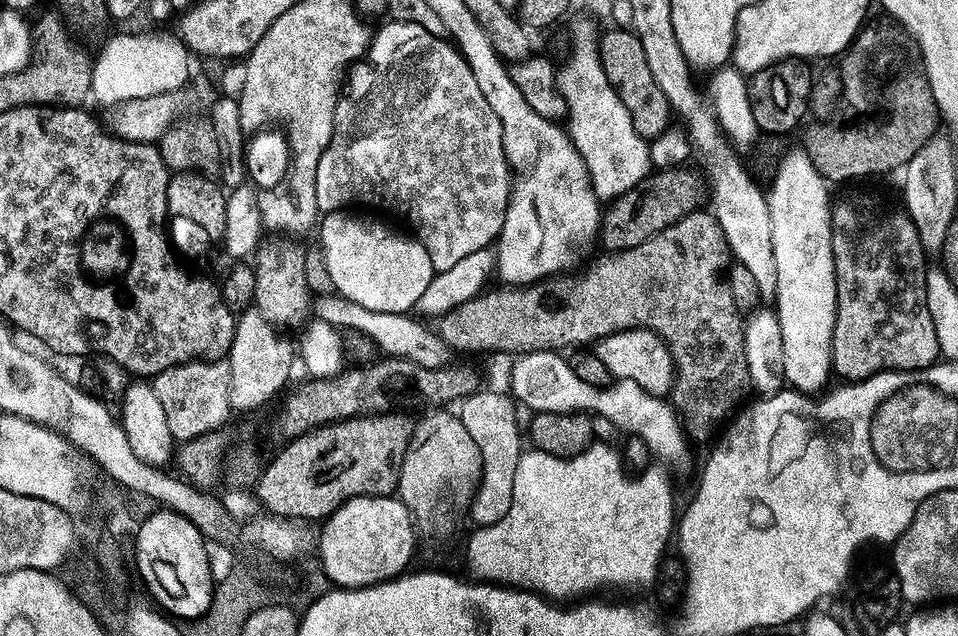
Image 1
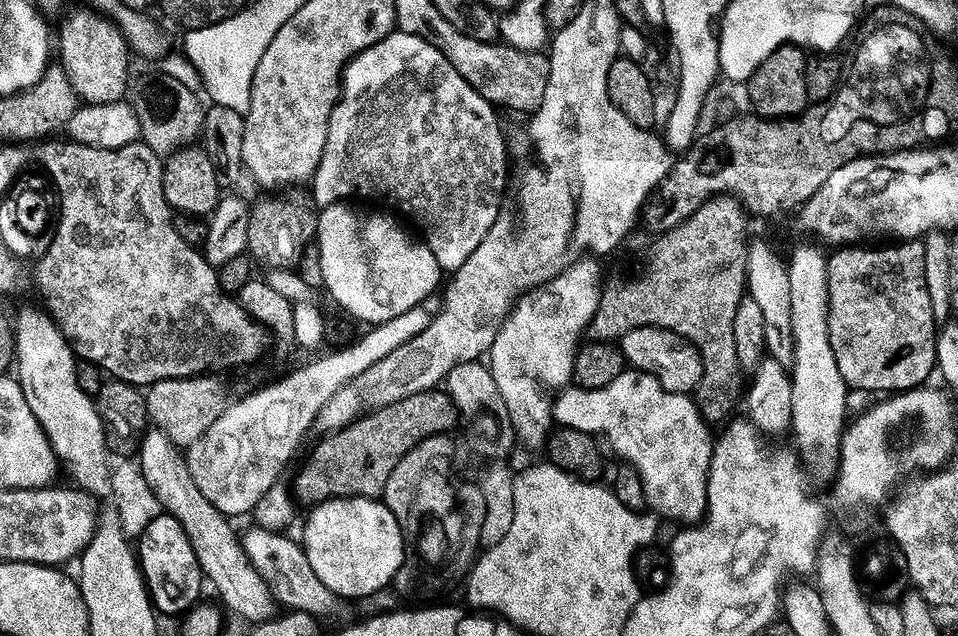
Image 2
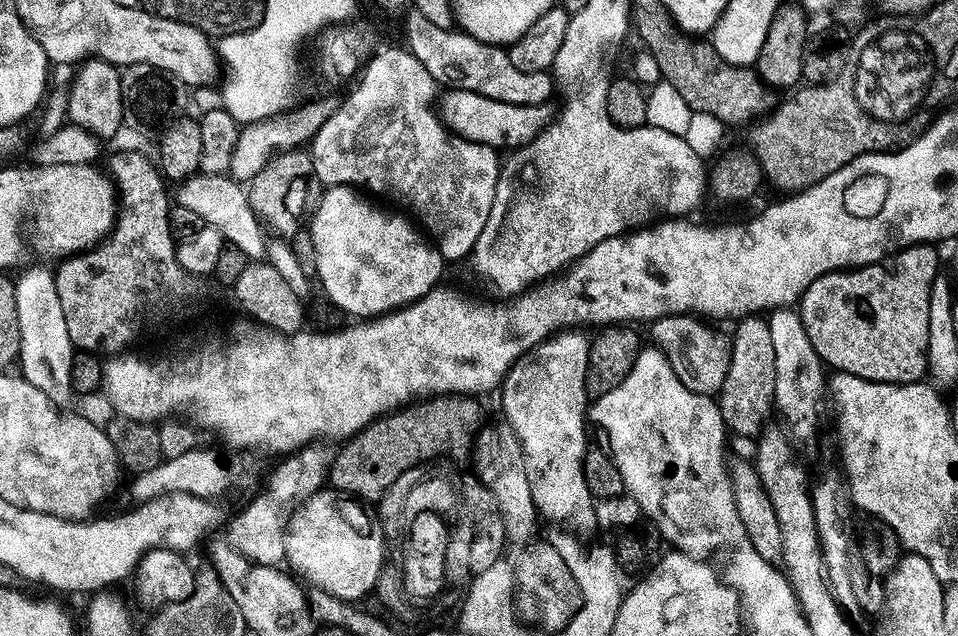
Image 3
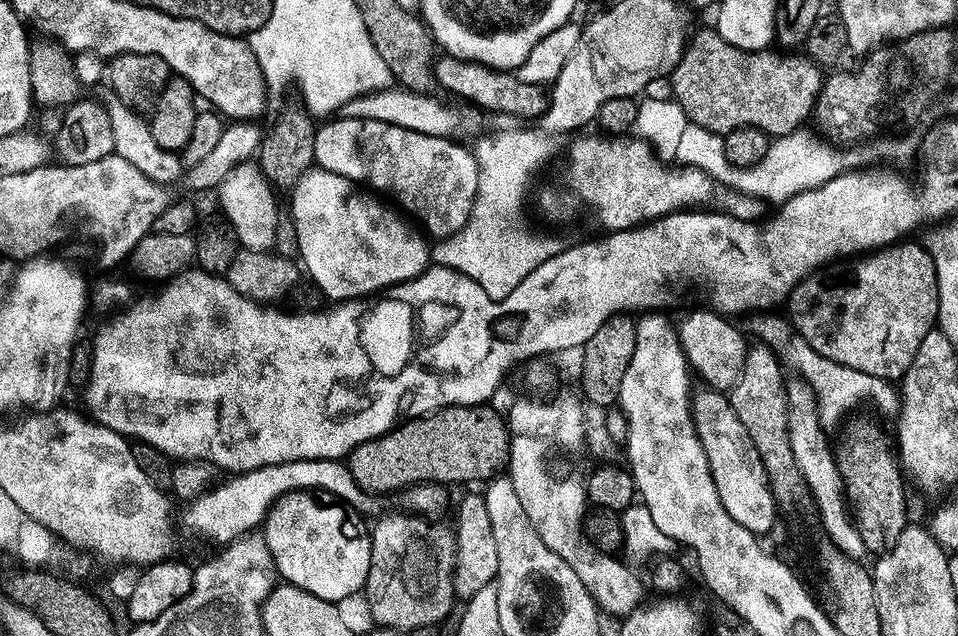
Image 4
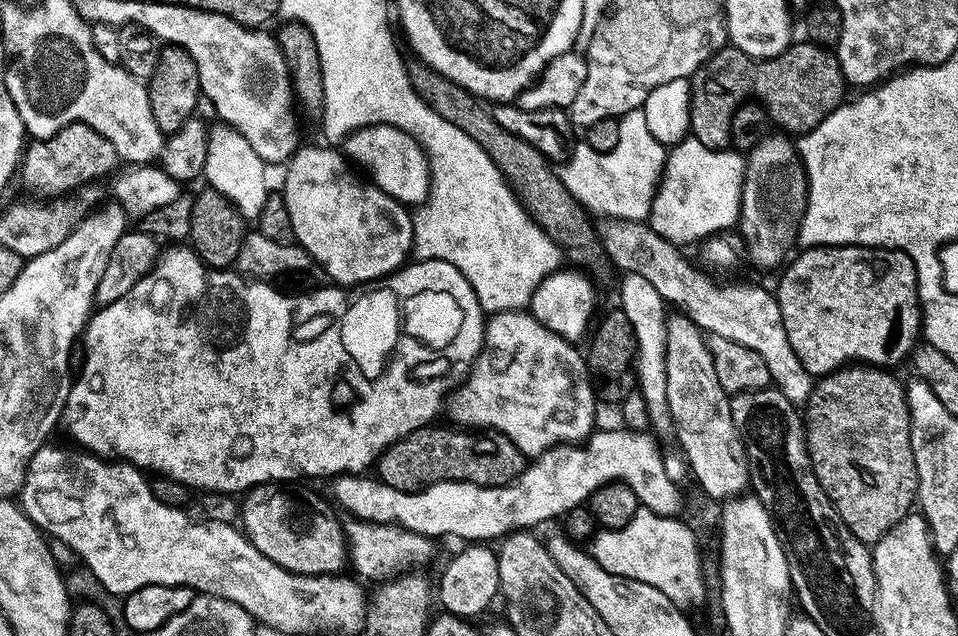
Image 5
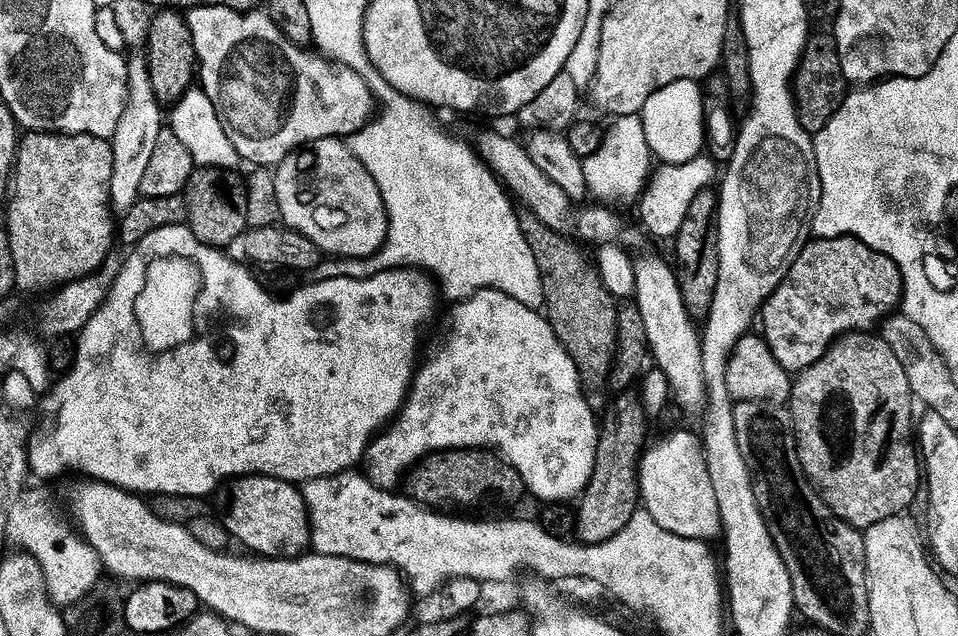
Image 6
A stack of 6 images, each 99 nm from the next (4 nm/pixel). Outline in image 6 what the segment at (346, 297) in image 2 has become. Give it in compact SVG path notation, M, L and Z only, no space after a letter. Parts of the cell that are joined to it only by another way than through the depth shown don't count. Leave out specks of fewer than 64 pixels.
M318 138L275 165L280 219L332 258L372 258L388 233L388 215L374 178L343 139Z

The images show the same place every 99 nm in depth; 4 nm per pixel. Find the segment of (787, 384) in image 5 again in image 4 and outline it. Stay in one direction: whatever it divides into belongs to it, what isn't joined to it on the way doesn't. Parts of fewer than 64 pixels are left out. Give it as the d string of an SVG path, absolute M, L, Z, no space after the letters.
M756 314L751 317L752 332L755 339L764 344L771 352L775 352L785 361L787 359L796 367L795 375L812 387L816 395L818 407L825 417L840 416L859 404L873 404L884 416L895 417L901 409L901 393L889 381L874 378L874 374L862 374L862 370L850 370L850 366L842 366L822 358L810 345L793 329L791 323L783 315Z

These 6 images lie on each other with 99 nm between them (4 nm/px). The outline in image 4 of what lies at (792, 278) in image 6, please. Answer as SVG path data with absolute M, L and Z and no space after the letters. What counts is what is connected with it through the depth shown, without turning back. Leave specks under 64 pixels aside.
M897 242L863 258L817 270L805 278L786 301L786 316L795 332L830 362L862 370L862 374L874 374L874 378L900 382L926 334L937 327L940 315L938 278L932 258L923 243L908 243L912 242Z

